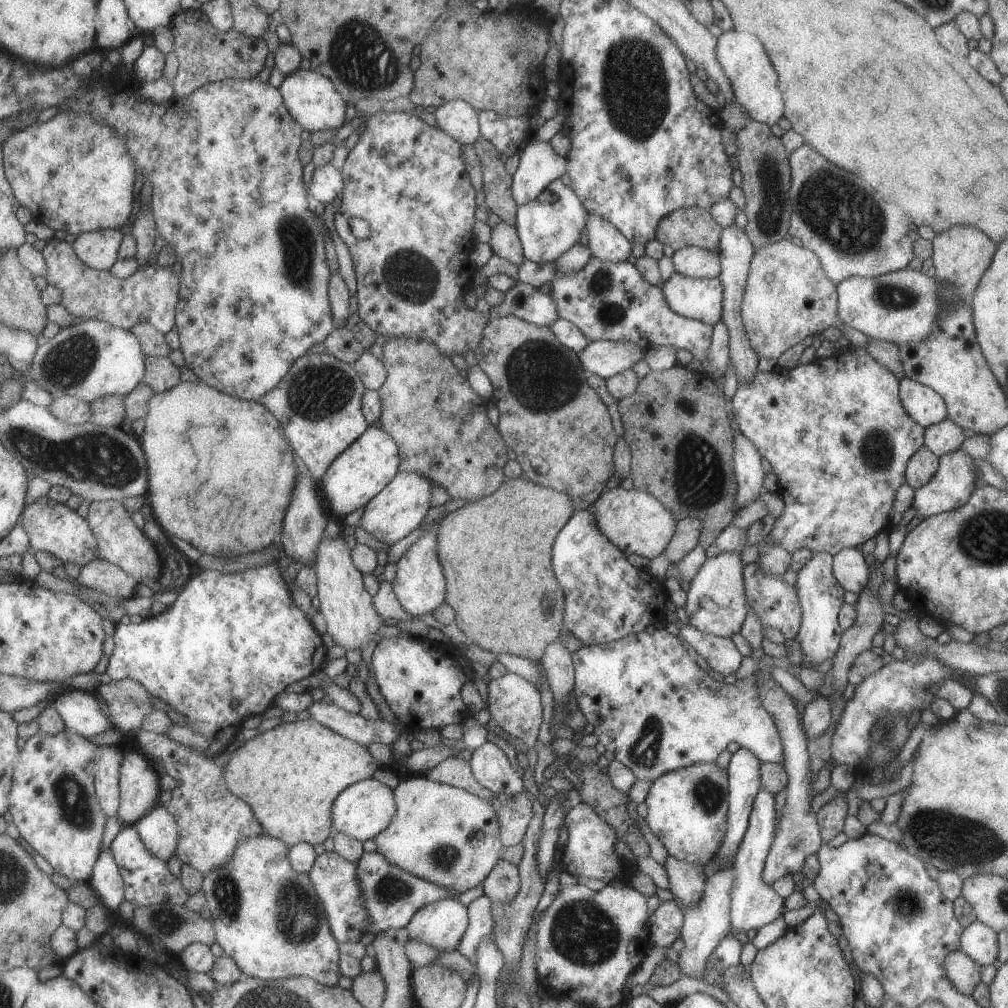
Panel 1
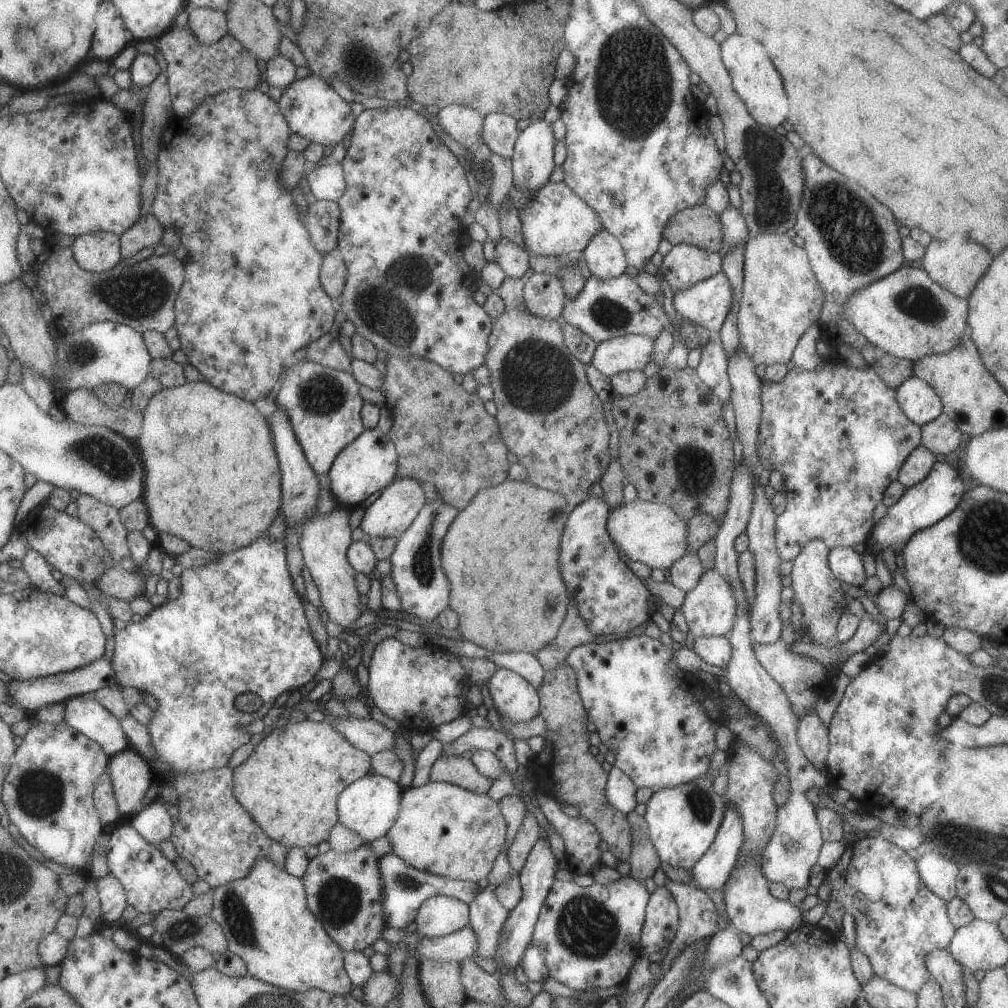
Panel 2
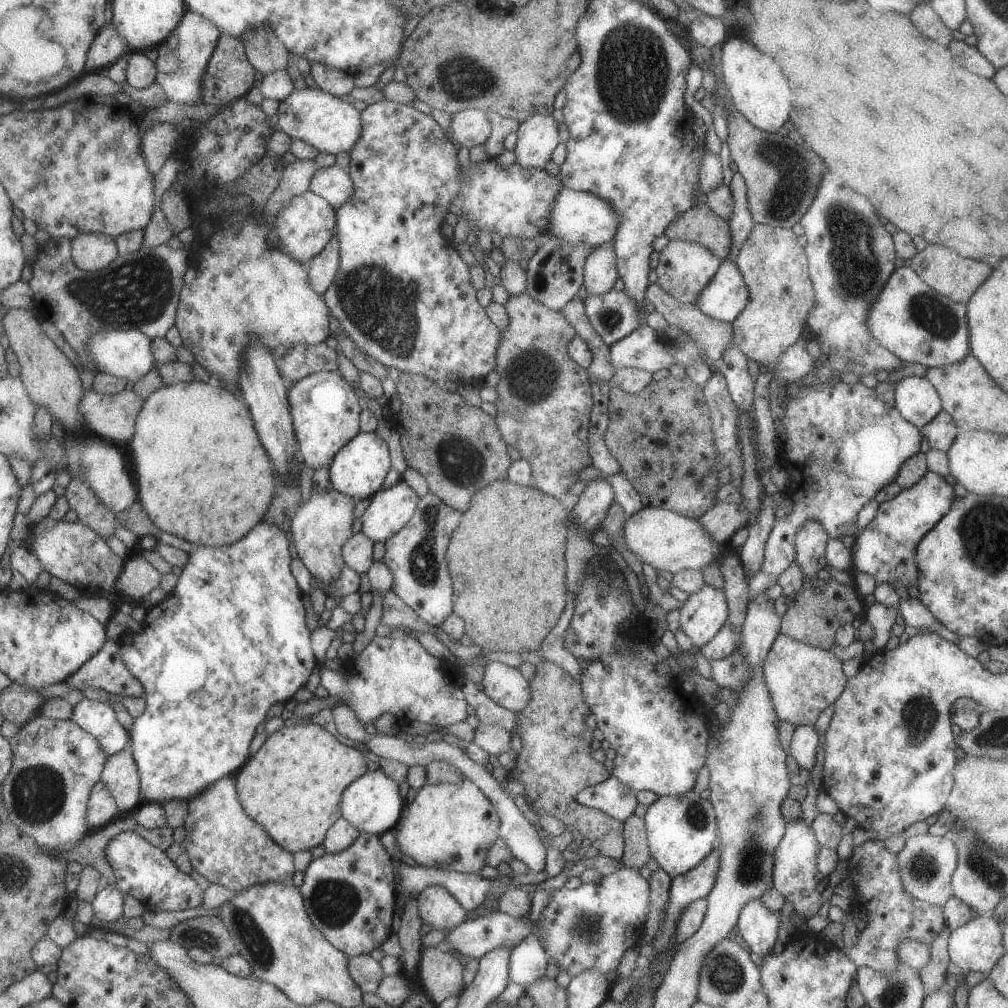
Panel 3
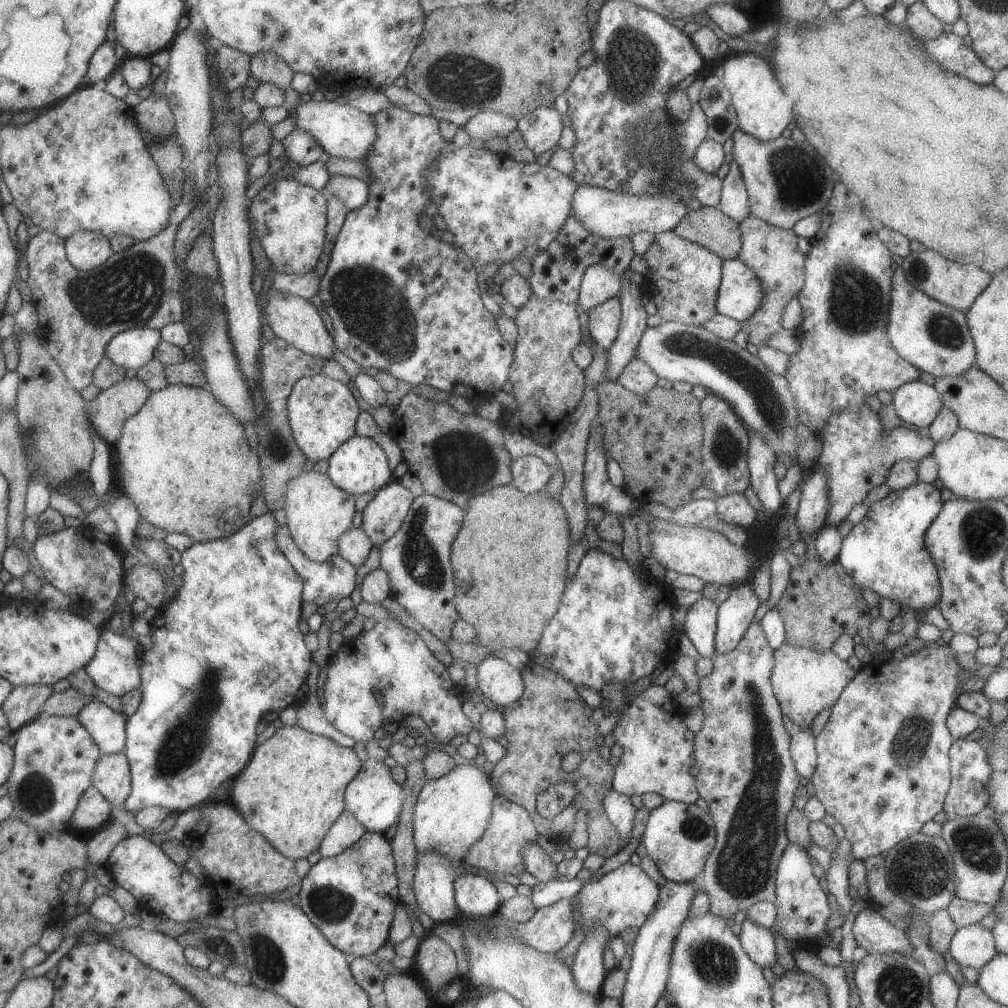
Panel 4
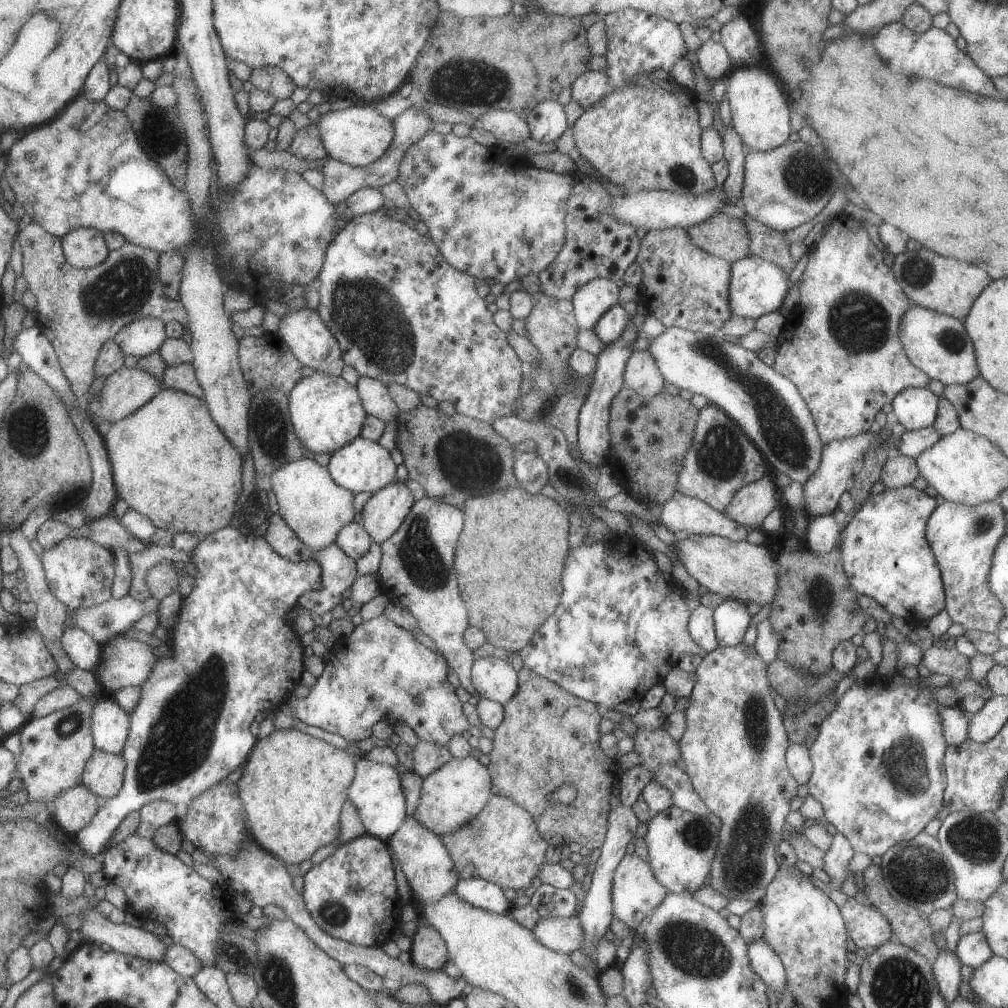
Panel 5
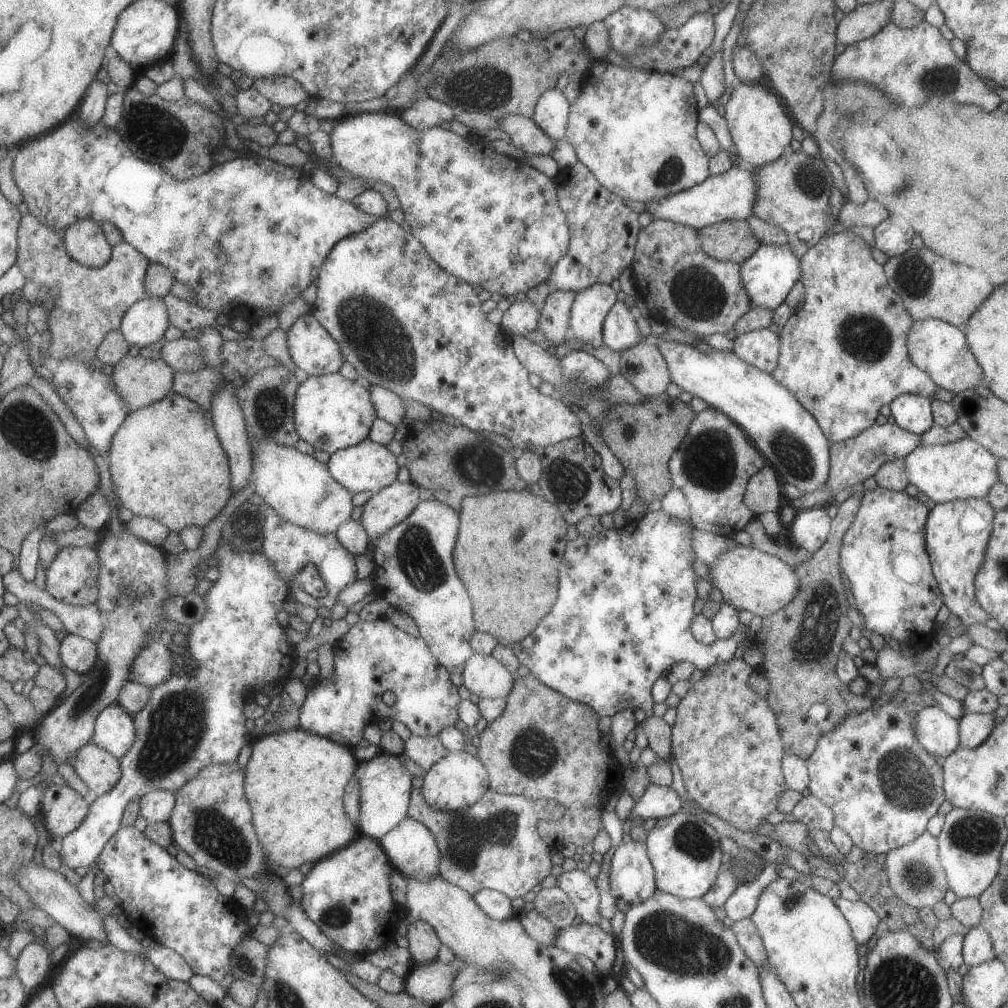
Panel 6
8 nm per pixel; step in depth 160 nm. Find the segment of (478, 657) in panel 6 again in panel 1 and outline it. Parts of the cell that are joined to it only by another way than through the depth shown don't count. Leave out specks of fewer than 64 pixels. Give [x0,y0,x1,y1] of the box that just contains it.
[485,672,541,762]

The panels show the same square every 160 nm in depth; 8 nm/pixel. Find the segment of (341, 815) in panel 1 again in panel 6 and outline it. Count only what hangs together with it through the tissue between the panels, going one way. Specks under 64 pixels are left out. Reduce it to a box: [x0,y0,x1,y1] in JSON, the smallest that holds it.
[354,751,412,841]

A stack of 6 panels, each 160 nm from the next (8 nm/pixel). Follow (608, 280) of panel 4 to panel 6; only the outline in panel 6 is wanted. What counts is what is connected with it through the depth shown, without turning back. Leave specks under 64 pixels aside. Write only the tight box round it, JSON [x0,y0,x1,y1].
[569,283,617,348]

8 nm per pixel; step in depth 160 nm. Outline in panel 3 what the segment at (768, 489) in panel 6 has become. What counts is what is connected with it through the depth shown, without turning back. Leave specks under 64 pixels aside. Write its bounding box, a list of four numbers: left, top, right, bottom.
[697,501,748,544]

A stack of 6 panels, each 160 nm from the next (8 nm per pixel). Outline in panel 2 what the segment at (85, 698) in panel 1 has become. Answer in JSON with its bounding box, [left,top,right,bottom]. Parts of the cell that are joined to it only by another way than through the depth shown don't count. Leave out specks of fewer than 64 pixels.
[65,695,128,757]

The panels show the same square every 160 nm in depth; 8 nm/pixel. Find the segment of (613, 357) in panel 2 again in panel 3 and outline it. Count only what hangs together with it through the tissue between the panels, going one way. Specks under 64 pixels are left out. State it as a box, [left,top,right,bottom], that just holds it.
[606,324,705,374]

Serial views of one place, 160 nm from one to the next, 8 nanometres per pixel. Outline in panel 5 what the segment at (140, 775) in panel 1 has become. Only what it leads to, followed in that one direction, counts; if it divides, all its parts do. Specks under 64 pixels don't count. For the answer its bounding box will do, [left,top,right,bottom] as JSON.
[82,748,124,799]

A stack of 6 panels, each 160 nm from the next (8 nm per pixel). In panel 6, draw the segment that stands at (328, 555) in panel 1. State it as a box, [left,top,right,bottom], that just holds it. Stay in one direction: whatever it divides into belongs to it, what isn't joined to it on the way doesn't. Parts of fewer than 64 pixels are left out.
[250,442,353,535]

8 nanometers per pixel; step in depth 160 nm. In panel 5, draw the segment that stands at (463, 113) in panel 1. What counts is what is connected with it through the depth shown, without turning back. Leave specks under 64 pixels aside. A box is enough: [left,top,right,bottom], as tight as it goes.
[471,110,530,144]

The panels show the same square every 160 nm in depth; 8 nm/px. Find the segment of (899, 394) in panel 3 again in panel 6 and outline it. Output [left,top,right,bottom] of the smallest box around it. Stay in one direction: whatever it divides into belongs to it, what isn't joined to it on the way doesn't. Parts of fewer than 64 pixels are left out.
[888,394,934,434]

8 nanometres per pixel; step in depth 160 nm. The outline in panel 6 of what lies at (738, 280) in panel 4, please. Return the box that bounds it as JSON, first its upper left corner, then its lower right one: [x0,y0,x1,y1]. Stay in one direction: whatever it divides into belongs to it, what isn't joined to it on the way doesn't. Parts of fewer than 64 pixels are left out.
[739,243,800,310]

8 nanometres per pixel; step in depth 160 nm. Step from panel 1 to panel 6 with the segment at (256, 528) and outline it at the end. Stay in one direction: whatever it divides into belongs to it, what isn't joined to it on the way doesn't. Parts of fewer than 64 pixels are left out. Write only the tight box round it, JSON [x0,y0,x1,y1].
[105,392,232,533]

